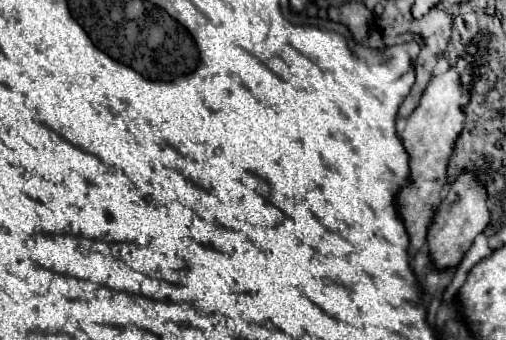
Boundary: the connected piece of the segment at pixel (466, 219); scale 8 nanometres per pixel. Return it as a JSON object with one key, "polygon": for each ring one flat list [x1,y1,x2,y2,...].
{"polygon":[[465,168,449,186,449,192,441,206,437,208,435,220,429,228,427,242,433,258,433,266,445,270,449,266,459,266,467,250,471,248,475,236,485,230,489,224,489,206,487,206,487,188,473,168]]}

